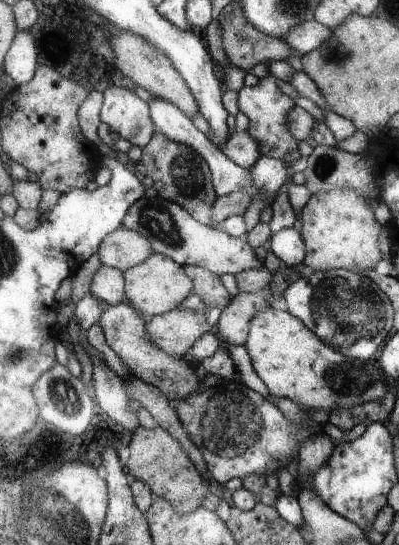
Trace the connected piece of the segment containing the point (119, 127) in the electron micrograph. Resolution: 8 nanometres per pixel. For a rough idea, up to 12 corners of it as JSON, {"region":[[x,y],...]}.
{"region":[[127,88],[103,92],[100,121],[141,148],[155,134],[149,105]]}

